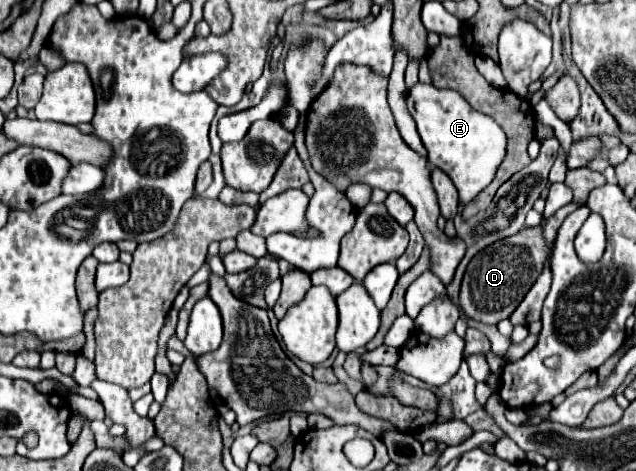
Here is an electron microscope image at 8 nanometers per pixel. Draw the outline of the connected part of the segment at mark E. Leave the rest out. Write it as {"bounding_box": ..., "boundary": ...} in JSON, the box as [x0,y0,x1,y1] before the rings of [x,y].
{"bounding_box":[407,83,505,205],"boundary":[[[417,83],[407,93],[407,107],[417,123],[417,131],[427,149],[429,163],[451,177],[459,191],[459,203],[467,205],[493,181],[505,157],[505,131],[497,125],[493,117],[475,111],[453,89],[437,89],[433,85]]]}

